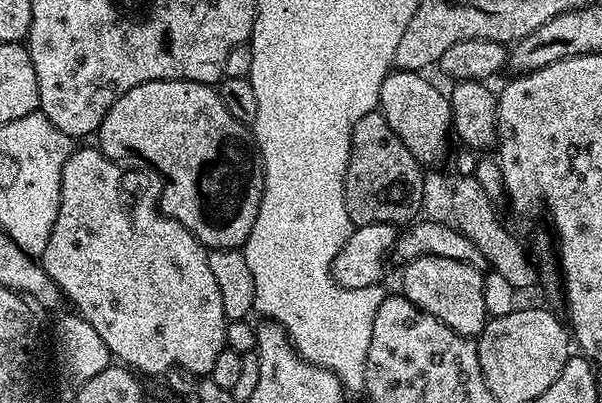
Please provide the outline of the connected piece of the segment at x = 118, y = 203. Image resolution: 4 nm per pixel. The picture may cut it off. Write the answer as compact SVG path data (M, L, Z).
M95 145L73 149L72 155L66 160L62 168L62 188L60 189L60 203L58 204L58 216L54 220L54 228L50 232L50 240L46 240L46 248L42 255L42 265L45 272L58 284L61 295L73 302L75 309L81 318L85 318L102 336L102 344L111 352L117 363L123 364L133 372L144 374L156 374L163 376L167 370L175 366L190 368L197 376L211 375L214 368L214 360L218 360L218 352L226 349L225 338L229 321L222 312L222 292L218 292L218 283L210 273L208 263L208 250L198 239L182 224L178 224L167 214L163 213L158 205L162 179L159 174L149 172L144 168L129 168L127 165L111 162L107 156Z

